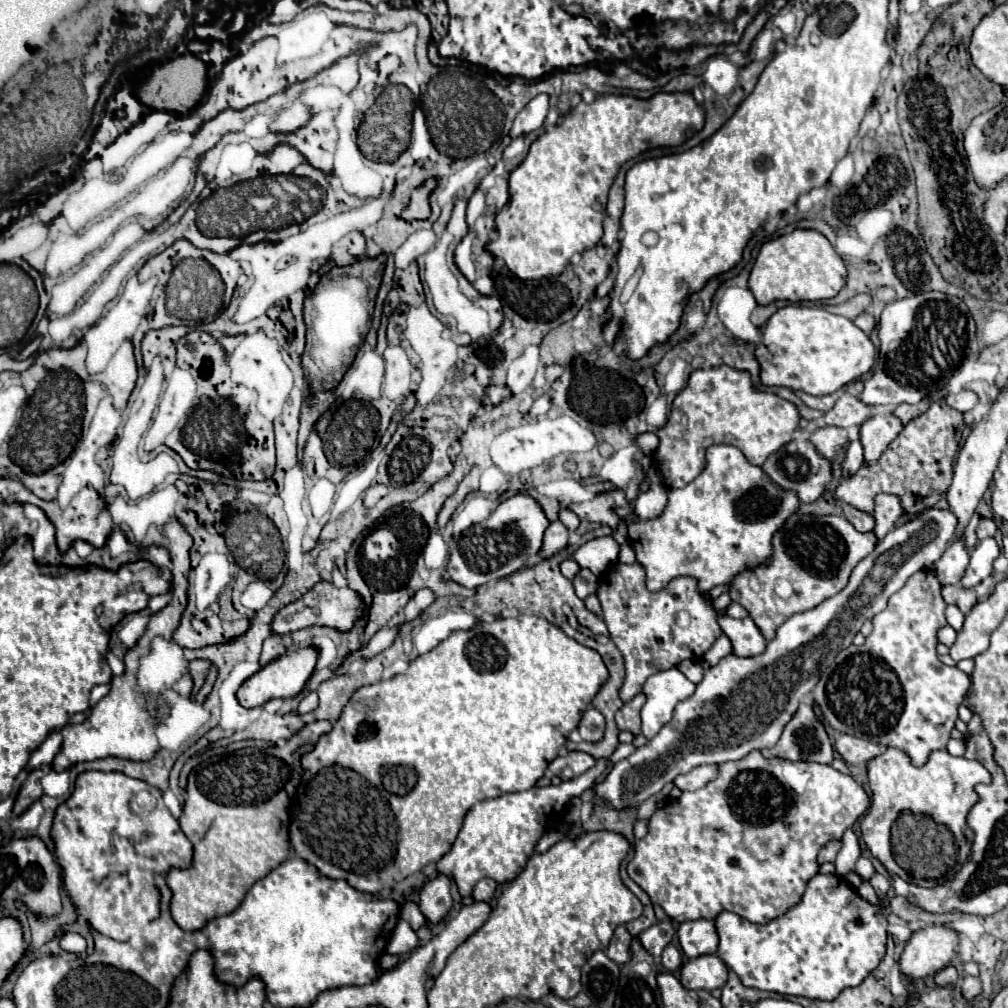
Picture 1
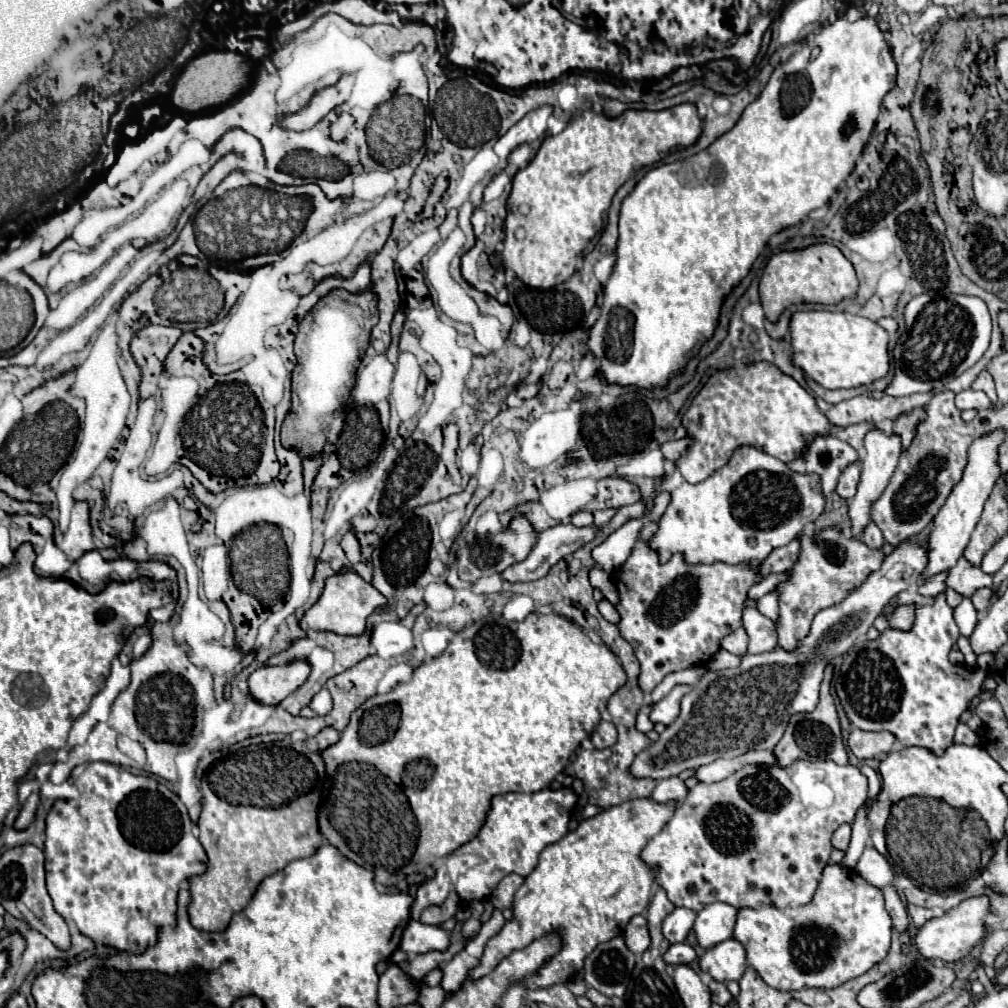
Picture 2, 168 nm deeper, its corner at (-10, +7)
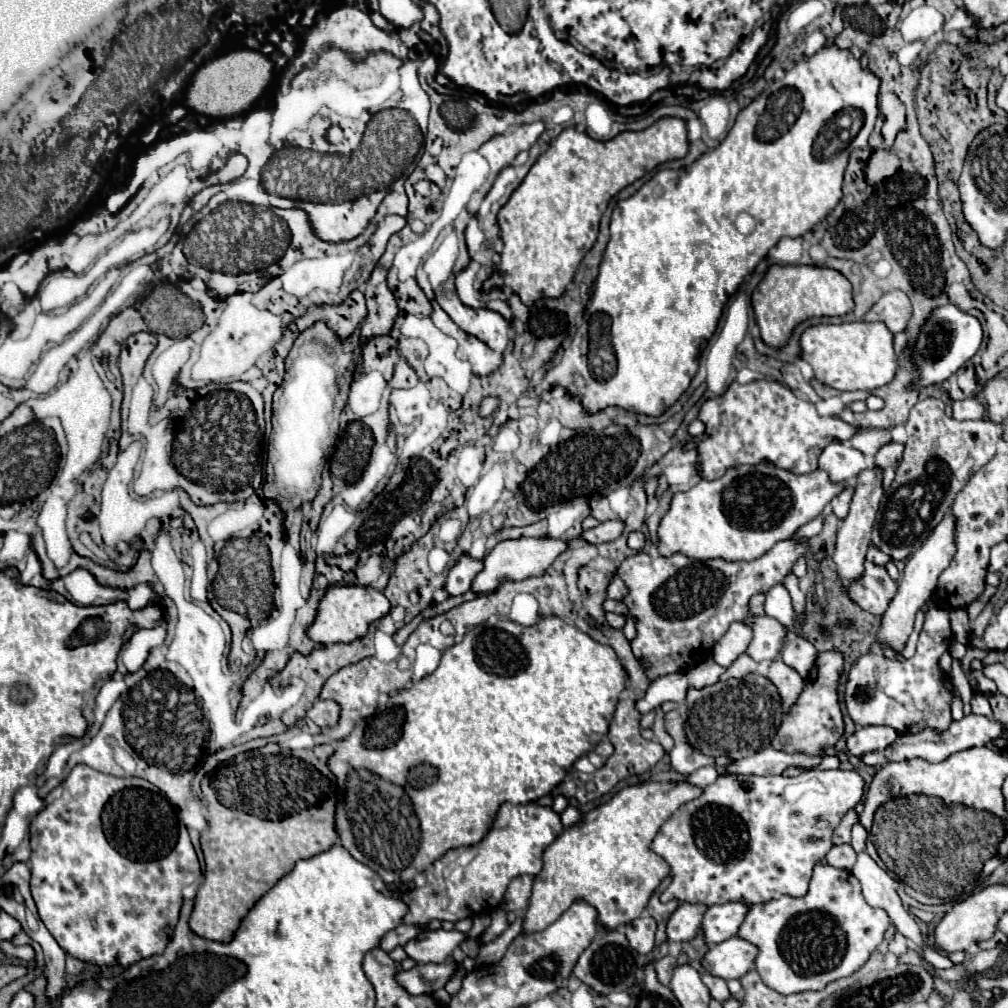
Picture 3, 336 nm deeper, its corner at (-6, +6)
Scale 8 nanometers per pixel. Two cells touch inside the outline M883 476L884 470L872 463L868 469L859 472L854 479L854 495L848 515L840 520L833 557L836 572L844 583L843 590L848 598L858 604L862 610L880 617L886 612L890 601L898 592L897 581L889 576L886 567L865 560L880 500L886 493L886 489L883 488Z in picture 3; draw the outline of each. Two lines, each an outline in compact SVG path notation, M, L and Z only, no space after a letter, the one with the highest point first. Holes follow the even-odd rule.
M870 464L868 469L859 472L854 479L854 495L850 503L848 515L840 520L837 529L837 540L833 560L836 563L836 572L844 584L853 582L864 573L865 556L870 547L871 533L880 505L880 500L886 493L883 488L884 470Z
M865 560L862 576L844 584L843 590L862 610L881 617L896 596L898 585L889 576L886 567Z

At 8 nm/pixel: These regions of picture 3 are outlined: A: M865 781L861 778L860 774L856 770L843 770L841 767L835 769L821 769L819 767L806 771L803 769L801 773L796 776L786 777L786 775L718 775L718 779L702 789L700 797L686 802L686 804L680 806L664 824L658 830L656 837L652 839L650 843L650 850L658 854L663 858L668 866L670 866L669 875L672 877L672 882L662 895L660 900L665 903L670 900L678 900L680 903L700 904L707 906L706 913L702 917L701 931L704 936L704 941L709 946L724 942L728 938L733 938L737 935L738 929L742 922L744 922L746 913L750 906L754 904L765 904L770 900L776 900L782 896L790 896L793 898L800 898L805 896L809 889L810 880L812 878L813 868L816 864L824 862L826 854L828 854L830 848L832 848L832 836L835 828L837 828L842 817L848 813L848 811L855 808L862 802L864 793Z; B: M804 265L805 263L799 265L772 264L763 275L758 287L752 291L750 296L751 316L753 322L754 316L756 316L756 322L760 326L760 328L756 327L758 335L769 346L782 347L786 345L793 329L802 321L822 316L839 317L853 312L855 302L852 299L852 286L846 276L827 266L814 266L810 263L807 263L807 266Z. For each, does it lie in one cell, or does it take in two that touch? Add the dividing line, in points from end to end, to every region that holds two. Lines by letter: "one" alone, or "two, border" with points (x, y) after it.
A: two, border (749, 906), (741, 901), (729, 901), (707, 907)
B: one

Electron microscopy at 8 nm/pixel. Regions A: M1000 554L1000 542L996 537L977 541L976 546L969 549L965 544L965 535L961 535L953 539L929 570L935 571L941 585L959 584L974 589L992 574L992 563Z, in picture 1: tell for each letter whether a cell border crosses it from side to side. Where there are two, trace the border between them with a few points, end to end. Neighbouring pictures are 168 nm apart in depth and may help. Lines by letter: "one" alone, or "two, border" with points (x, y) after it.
A: two, border (971, 549), (967, 565), (960, 576), (959, 583)

